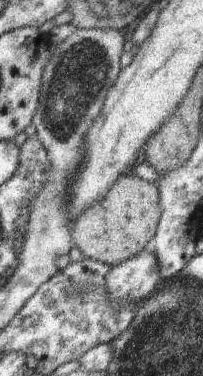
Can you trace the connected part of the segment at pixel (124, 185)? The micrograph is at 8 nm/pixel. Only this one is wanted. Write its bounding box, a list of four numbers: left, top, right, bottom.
[71,172,160,267]

